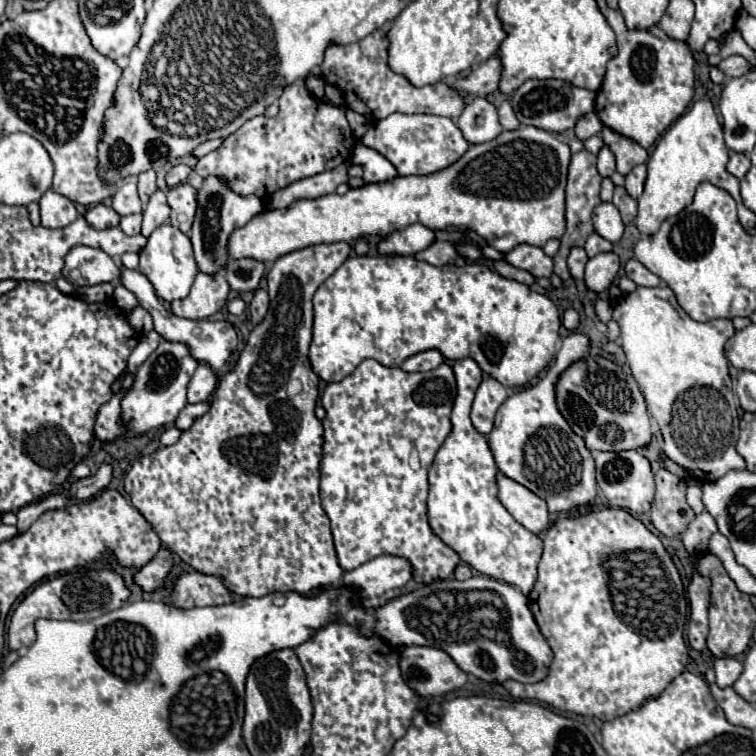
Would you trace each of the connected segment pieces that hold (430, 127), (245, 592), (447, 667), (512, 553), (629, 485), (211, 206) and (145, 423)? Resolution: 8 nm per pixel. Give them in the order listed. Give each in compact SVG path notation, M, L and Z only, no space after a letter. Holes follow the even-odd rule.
M389 115L369 129L369 137L363 137L363 143L385 155L397 167L399 175L437 173L461 159L469 149L461 129L451 119L437 115Z
M343 241L323 243L323 245L311 245L311 247L281 255L273 263L273 267L267 275L269 297L271 297L269 313L263 319L263 323L255 325L255 329L251 331L247 345L241 351L241 357L237 361L237 367L231 373L227 373L225 377L221 377L217 391L211 399L211 409L203 417L195 419L195 423L187 431L183 431L183 435L179 437L179 441L175 445L161 447L155 453L141 457L125 477L125 493L129 495L131 503L141 511L141 515L153 525L153 529L159 535L159 539L163 541L163 545L169 547L173 553L177 553L193 569L197 569L205 575L213 575L213 577L223 579L225 587L231 593L241 595L241 597L265 597L269 593L279 593L279 591L281 593L295 591L303 597L315 597L323 589L335 587L341 581L341 573L345 573L343 567L339 565L339 559L337 559L337 551L335 551L333 535L331 535L331 527L329 527L329 517L327 517L327 513L319 501L319 461L321 461L321 445L323 445L323 427L321 427L321 421L315 417L319 377L313 373L307 353L309 353L311 329L313 329L313 303L311 303L311 299L313 299L317 287L349 257L349 251L351 251L349 243L343 243ZM293 379L301 381L303 391L289 401L285 387Z
M407 647L401 653L401 675L421 697L435 697L467 683L467 673L437 647Z
M461 359L453 363L453 371L457 377L457 397L451 411L451 433L429 467L429 525L467 565L529 595L537 579L543 541L539 535L519 525L497 497L499 469L487 439L469 419L475 389L481 383L479 365L473 359Z
M639 449L631 451L595 451L595 467L597 467L597 483L607 497L611 507L631 511L635 515L649 513L653 493L655 493L655 475L651 469L651 463L645 455L639 453Z
M209 175L203 179L203 185L197 189L197 215L193 221L191 243L195 249L197 265L203 273L223 271L223 263L227 261L227 239L235 227L243 227L253 215L263 211L263 199L257 195L239 195L229 187L225 177Z
M161 341L157 351L137 369L135 387L123 397L123 421L129 423L129 431L141 435L149 429L173 423L187 405L187 385L199 365L201 363L189 353L185 343Z

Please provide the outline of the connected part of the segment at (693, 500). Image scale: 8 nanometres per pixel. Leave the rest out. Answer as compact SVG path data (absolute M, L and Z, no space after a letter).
M693 483L687 487L687 503L691 505L691 509L695 513L701 513L705 511L705 505L703 505L703 489L699 483Z

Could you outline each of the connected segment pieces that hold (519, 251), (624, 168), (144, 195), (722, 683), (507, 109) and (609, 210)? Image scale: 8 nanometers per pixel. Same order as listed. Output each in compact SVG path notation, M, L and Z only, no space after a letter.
M521 243L521 245L513 247L511 251L503 253L503 259L517 269L525 269L525 271L533 273L535 277L553 275L553 259L549 255L545 255L541 247Z
M603 127L601 137L603 137L603 143L615 155L615 159L617 159L617 171L621 175L627 175L639 163L647 163L649 153L639 143L635 143L635 141L631 141L631 139L619 135L619 133L615 133L609 127Z
M145 171L139 173L139 197L143 201L143 205L149 201L149 197L155 193L155 171Z
M723 657L715 661L715 675L717 675L717 685L721 689L731 687L739 675L743 673L743 663L735 657Z
M509 101L501 103L501 107L499 107L499 121L501 121L503 129L517 129L519 127L519 119L515 117Z
M601 203L599 207L595 207L593 223L597 223L597 233L611 243L617 243L623 237L625 225L613 203Z

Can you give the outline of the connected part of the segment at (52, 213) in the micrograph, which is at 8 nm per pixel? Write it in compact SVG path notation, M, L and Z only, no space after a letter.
M49 189L41 197L39 205L41 205L41 225L43 227L51 227L51 229L65 227L65 225L73 223L79 217L73 201L69 201L67 197L55 193L53 189Z

